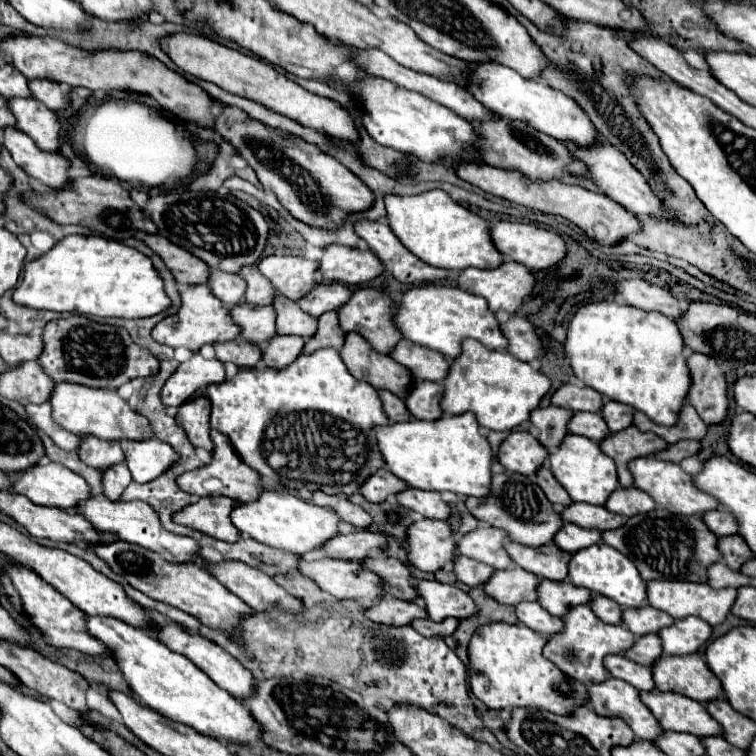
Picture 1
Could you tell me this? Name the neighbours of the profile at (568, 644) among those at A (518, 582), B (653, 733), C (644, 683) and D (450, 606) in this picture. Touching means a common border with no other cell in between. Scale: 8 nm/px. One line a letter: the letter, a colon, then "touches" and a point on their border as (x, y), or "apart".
A: apart
B: touches (599, 682)
C: touches (604, 660)
D: apart

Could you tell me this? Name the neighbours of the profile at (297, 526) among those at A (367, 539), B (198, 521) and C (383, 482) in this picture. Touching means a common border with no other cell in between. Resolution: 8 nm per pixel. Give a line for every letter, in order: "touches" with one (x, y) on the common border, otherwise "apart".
A: touches (330, 540)
B: touches (233, 523)
C: apart

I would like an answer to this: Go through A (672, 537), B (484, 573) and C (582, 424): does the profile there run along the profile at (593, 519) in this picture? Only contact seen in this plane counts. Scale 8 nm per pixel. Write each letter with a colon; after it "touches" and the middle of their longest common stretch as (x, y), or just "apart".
A: touches (616, 528)
B: apart
C: apart

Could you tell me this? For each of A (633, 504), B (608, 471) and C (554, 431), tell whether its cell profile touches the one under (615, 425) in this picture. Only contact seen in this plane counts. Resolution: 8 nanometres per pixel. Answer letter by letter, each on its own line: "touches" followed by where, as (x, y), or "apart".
A: apart
B: apart
C: apart

